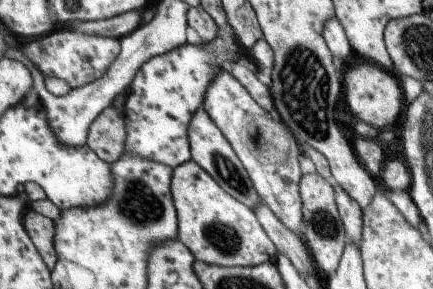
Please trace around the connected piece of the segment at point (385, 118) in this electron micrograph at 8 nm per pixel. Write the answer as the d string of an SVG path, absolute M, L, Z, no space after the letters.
M358 64L353 68L343 68L342 84L345 84L346 104L359 121L370 124L374 128L382 128L392 124L400 114L404 100L397 77L391 72L371 64Z

